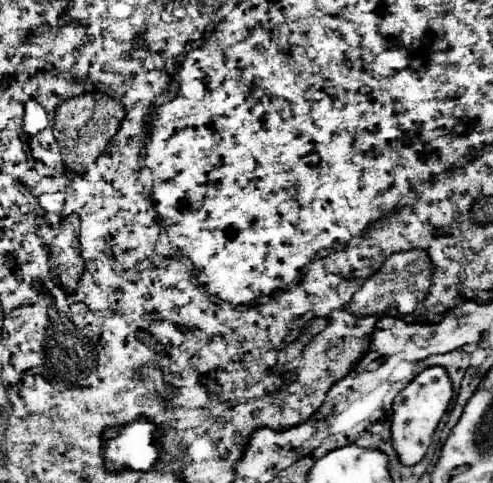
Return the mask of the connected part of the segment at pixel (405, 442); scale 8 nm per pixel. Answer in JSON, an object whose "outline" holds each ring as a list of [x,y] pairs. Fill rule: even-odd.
{"outline":[[[428,367],[420,375],[416,375],[396,397],[392,403],[392,417],[390,417],[390,433],[392,433],[392,447],[398,455],[398,461],[406,467],[416,465],[426,455],[426,449],[432,443],[434,429],[442,415],[446,413],[452,399],[452,383],[448,373],[442,367]]]}

